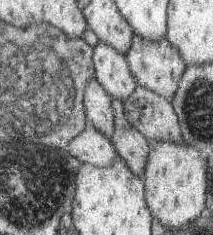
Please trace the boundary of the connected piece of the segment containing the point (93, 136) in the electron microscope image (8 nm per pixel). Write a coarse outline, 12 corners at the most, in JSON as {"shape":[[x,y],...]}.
{"shape":[[93,123],[67,148],[82,163],[102,167],[119,155]]}

